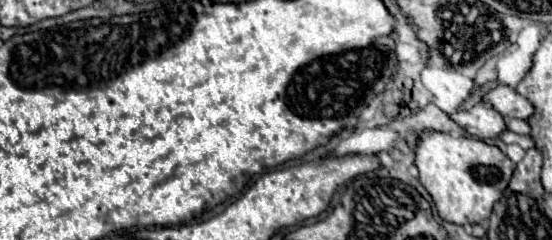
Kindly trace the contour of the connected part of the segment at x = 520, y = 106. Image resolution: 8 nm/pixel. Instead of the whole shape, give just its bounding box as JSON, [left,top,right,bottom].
[482,85,534,119]

